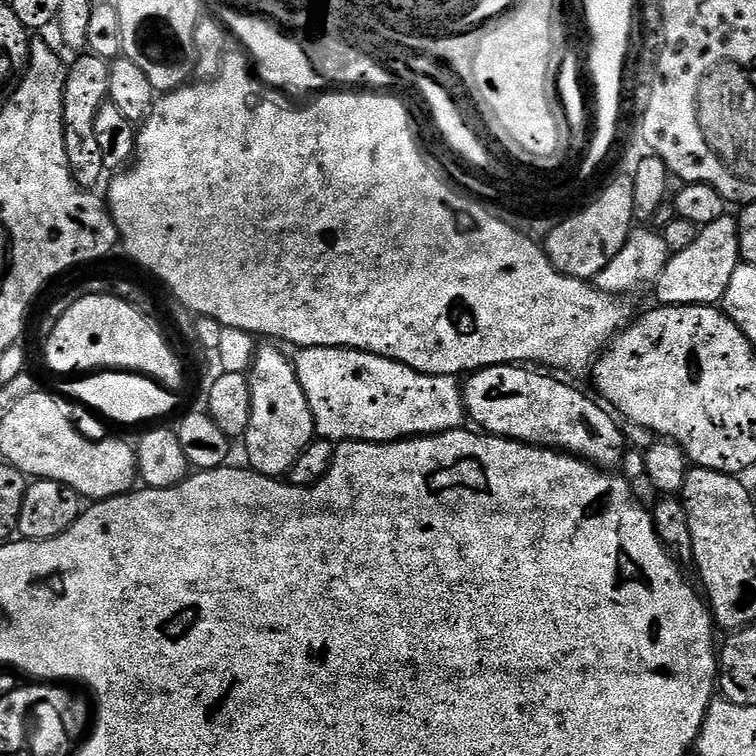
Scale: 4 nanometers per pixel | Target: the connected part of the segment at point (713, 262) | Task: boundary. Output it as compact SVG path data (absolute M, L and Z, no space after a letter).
M726 214L718 222L710 222L701 227L698 238L687 250L678 250L669 255L666 270L656 279L654 291L661 305L681 308L682 306L716 306L723 301L730 277L742 263L738 246L737 217Z

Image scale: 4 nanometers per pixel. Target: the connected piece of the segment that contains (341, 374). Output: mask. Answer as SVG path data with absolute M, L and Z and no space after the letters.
M314 346L301 348L295 355L298 382L310 402L317 437L392 444L414 436L452 432L465 423L464 390L455 376L431 376L353 348Z

